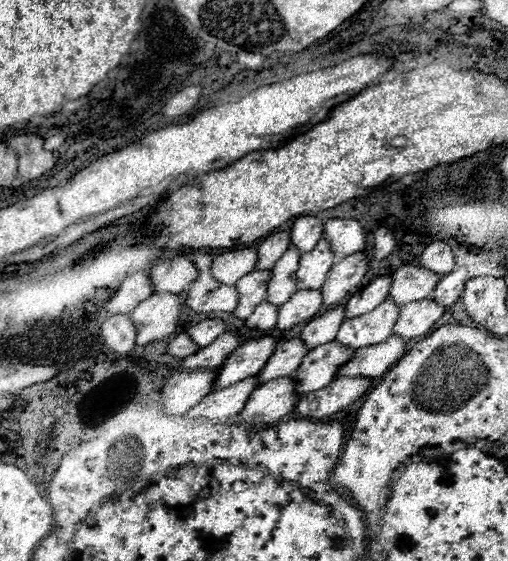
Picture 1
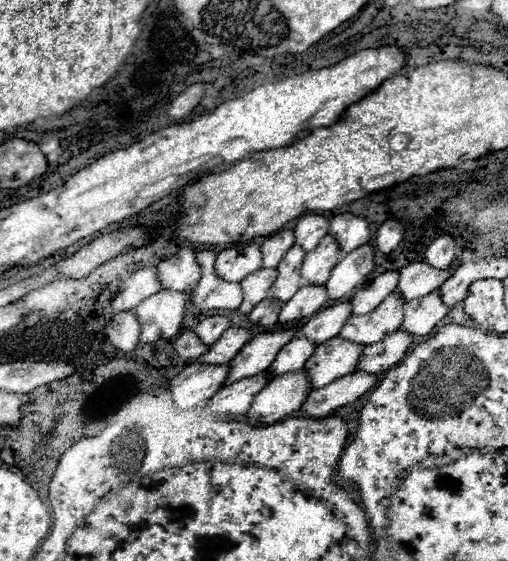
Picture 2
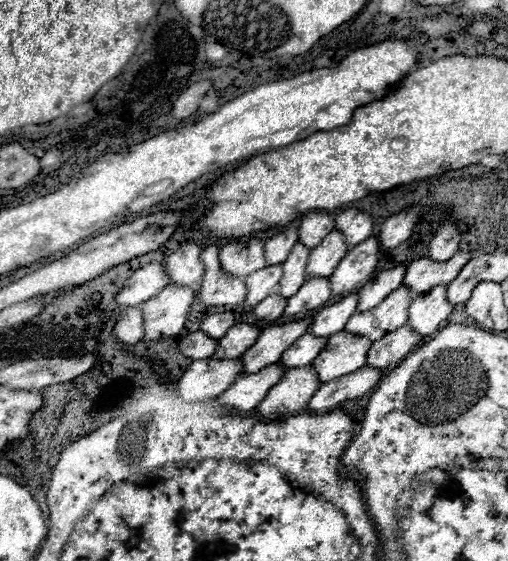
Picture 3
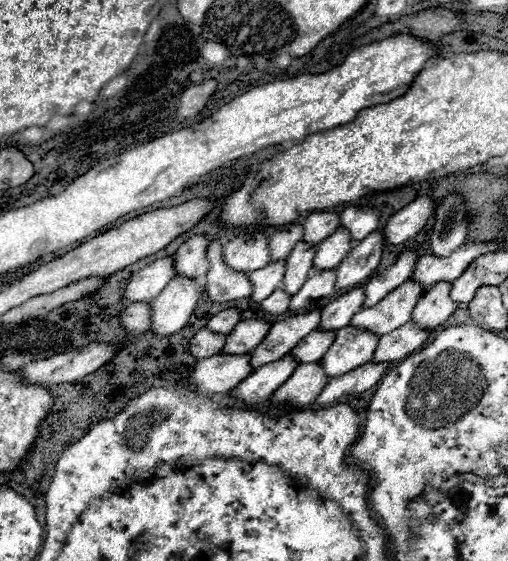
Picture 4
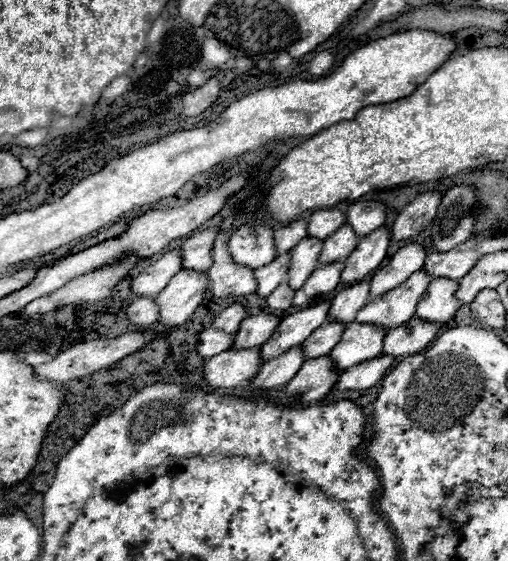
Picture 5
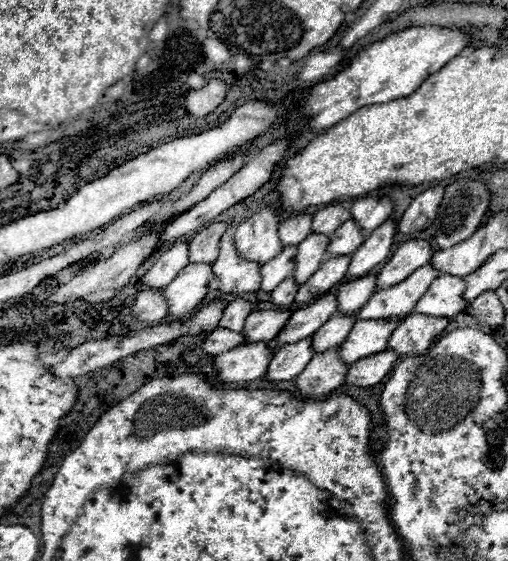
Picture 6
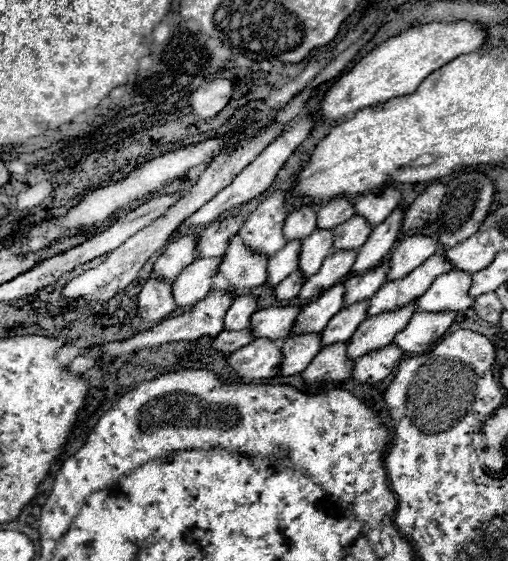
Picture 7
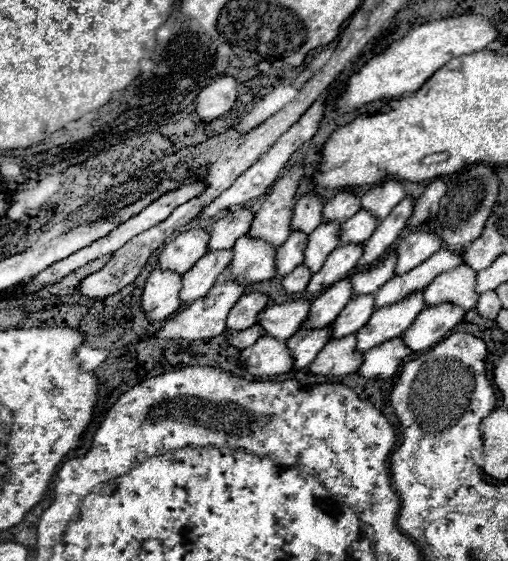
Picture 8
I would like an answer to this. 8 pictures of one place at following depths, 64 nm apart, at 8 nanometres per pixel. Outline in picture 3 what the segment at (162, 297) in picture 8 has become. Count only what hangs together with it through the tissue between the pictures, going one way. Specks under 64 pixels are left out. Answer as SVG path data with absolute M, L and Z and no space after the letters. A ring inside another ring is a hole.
M124 308L114 326L114 334L118 340L126 344L136 344L144 338L144 316L142 308Z

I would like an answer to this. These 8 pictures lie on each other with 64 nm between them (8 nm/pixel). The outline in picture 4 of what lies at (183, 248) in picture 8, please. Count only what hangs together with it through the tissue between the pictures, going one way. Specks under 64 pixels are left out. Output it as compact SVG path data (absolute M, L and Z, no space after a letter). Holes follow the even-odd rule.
M164 256L156 260L154 264L142 268L140 272L132 274L124 290L124 298L128 298L128 302L142 302L142 300L150 302L166 288L166 284L174 278L174 274L176 274L174 258Z

